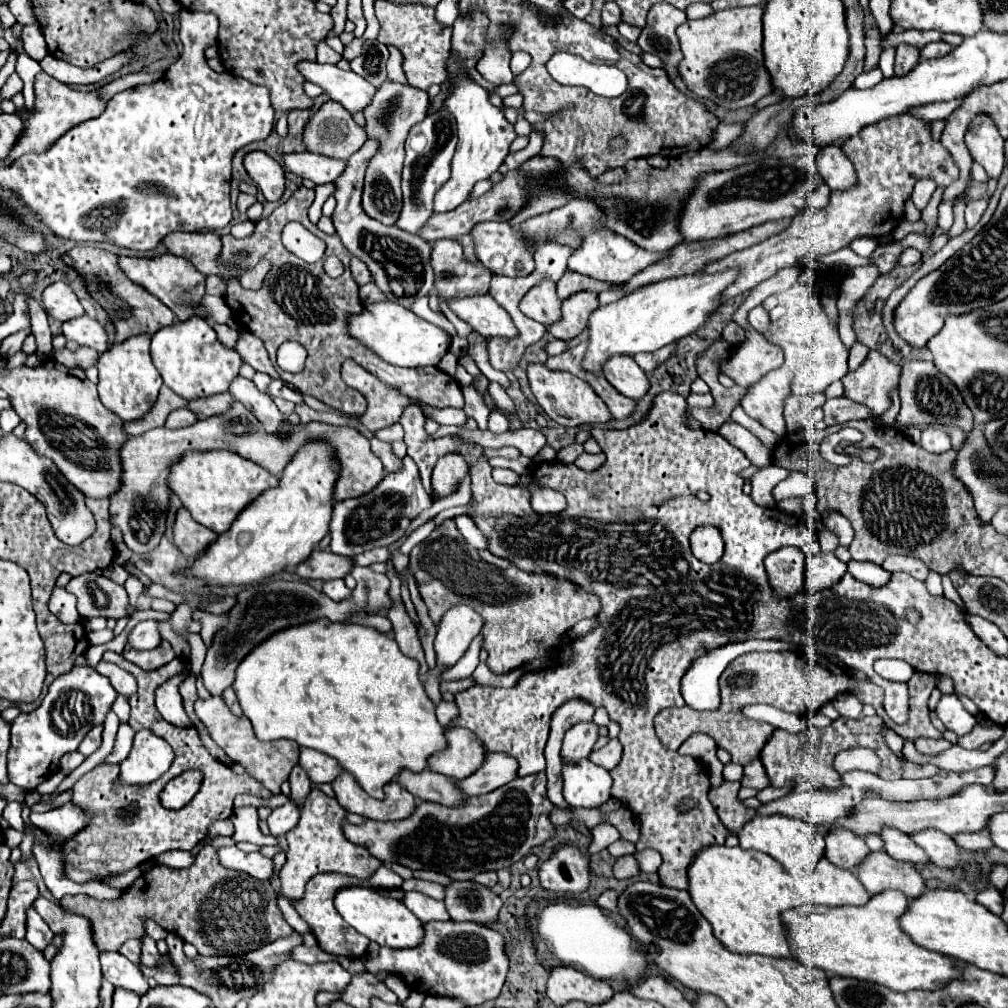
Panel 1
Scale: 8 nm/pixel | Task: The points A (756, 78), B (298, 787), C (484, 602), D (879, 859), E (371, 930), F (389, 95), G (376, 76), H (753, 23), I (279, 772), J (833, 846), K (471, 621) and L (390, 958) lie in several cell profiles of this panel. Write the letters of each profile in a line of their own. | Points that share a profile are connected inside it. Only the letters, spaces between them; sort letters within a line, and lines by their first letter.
A H
B
C
D
E
F
G
I
J
K
L

